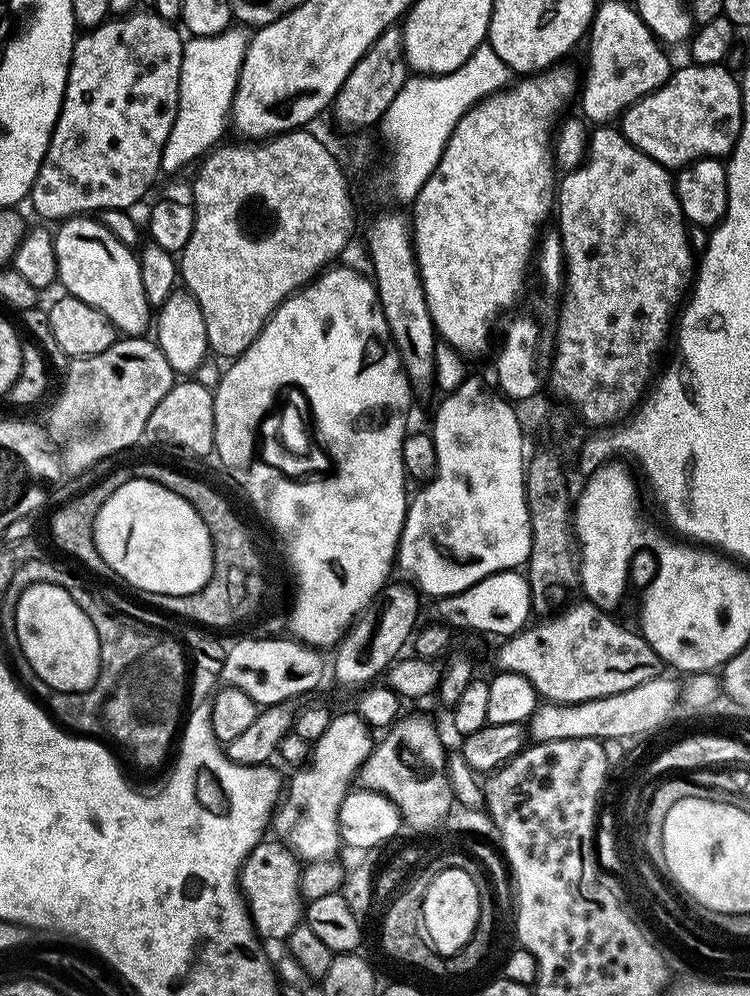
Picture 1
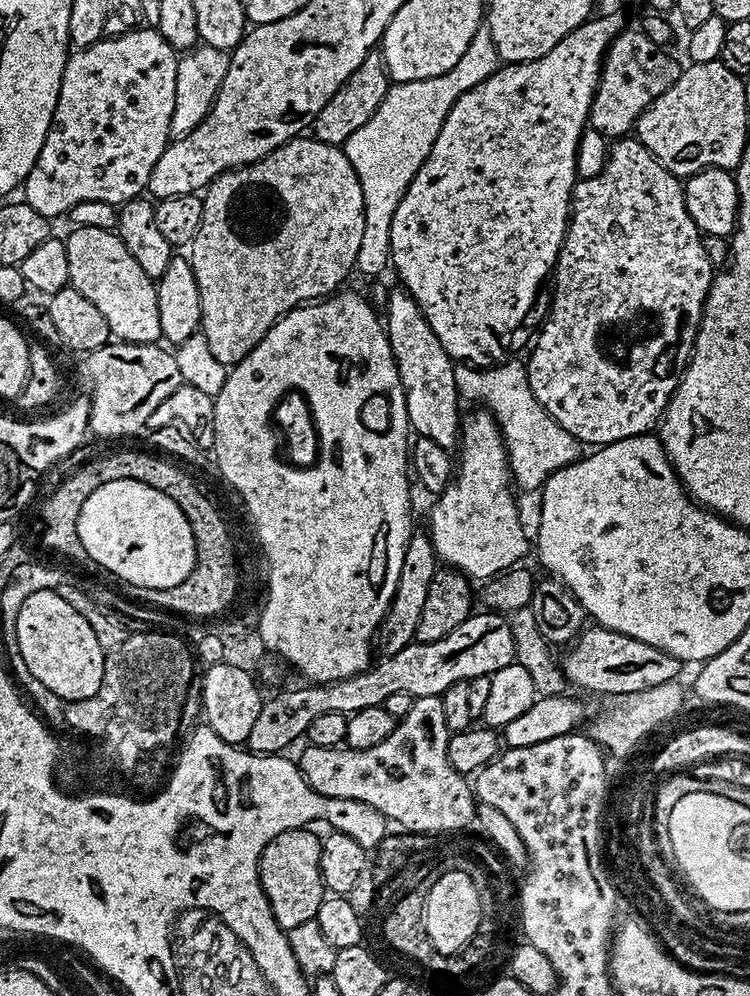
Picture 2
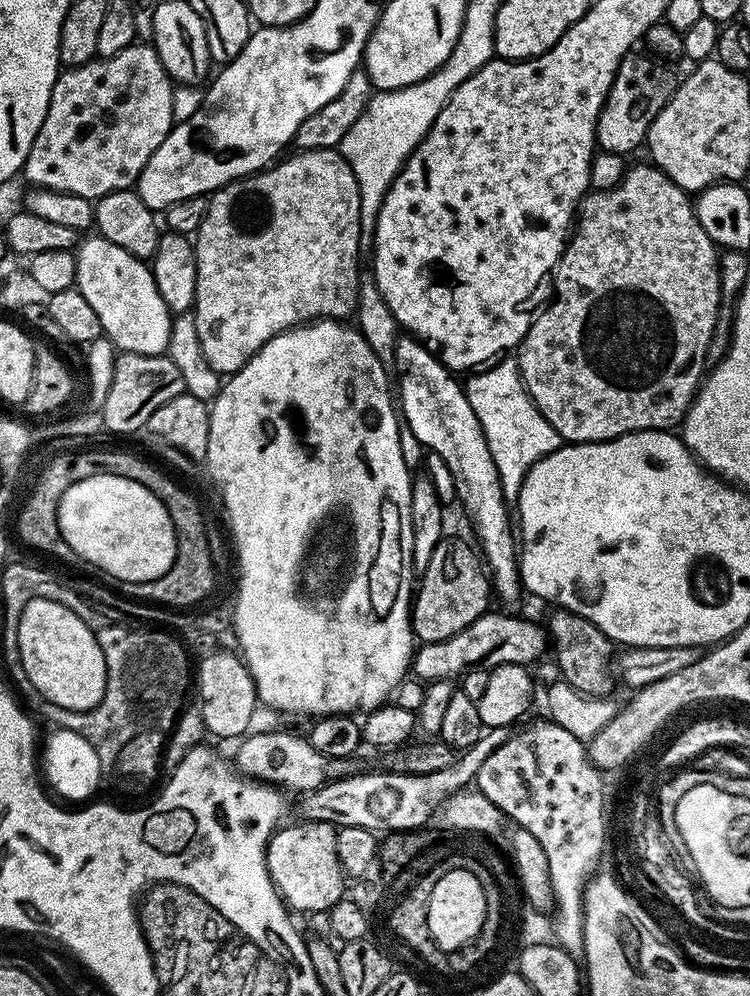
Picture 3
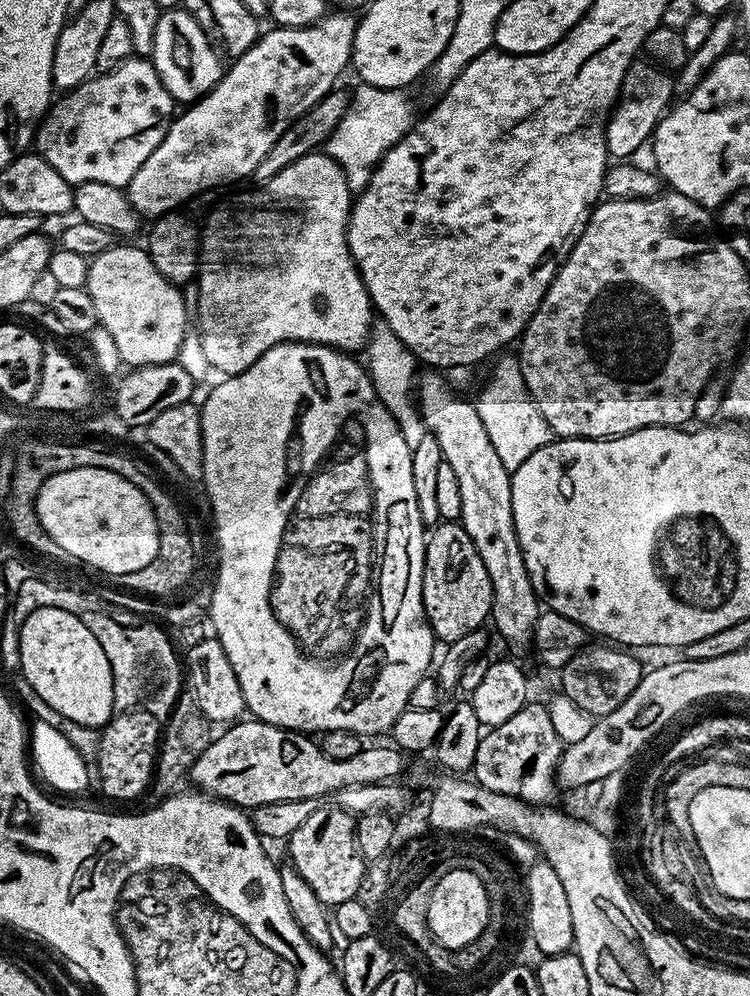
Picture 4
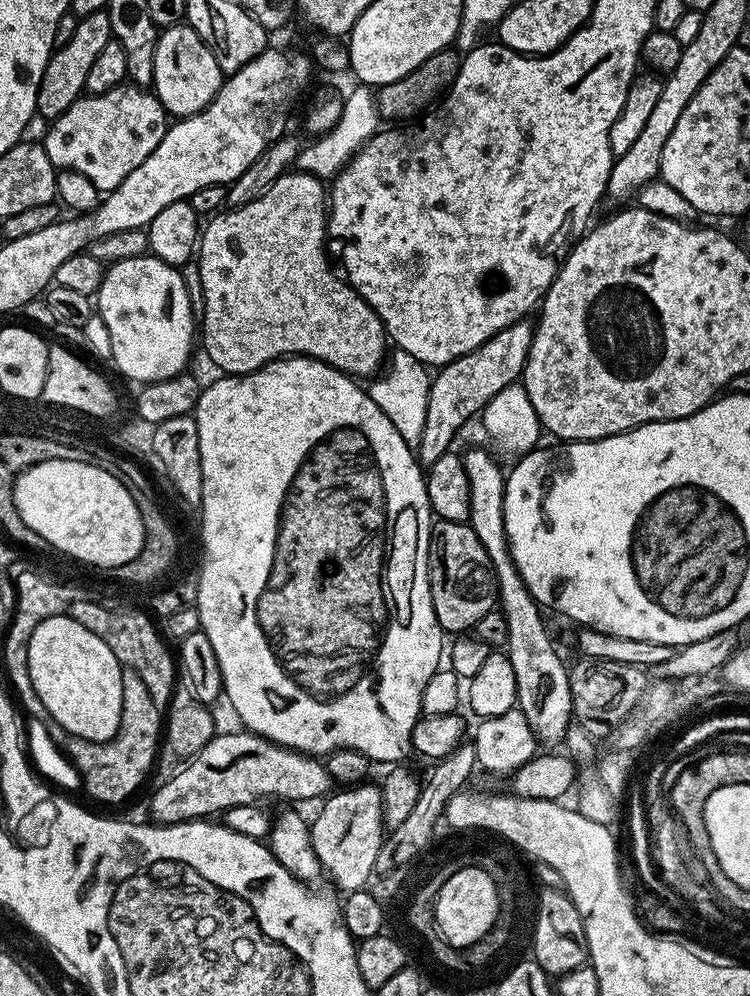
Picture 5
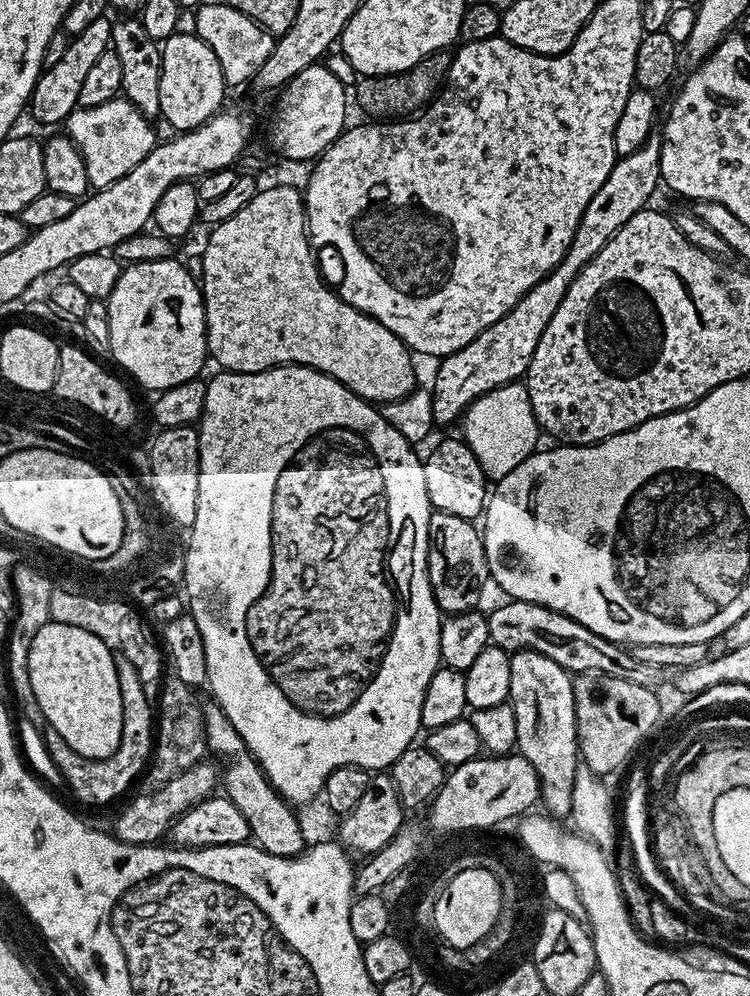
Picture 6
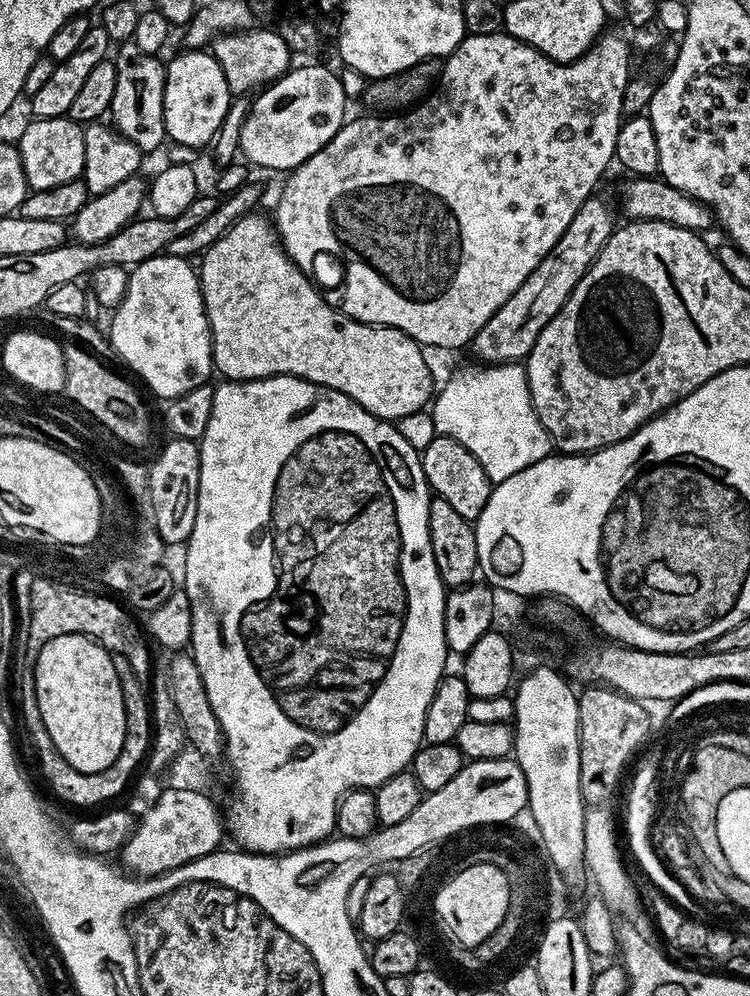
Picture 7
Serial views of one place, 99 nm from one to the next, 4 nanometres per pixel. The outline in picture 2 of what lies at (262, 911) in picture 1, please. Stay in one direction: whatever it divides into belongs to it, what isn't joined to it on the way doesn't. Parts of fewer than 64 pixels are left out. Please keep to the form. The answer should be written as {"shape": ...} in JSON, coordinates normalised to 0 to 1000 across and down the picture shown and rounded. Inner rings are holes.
{"shape":[[[388,831],[363,841],[351,851],[345,863],[345,882],[356,904],[361,908],[363,917],[375,933],[385,936],[400,928],[420,923],[428,906],[435,902],[435,889],[427,871],[429,843],[411,831]]]}

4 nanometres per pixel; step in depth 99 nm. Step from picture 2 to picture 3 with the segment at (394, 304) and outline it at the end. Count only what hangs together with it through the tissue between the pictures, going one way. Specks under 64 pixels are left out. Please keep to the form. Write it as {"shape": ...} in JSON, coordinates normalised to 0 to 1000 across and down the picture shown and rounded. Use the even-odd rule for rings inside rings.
{"shape":[[[548,335],[532,338],[525,367],[527,385],[528,382],[533,385],[531,410],[536,415],[537,425],[571,454],[583,454],[589,464],[600,468],[612,505],[619,505],[619,510],[629,521],[629,530],[640,541],[637,550],[653,575],[655,589],[660,597],[661,594],[667,597],[669,605],[685,605],[693,594],[696,595],[691,542],[689,539],[688,542],[683,539],[685,526],[677,523],[680,507],[671,500],[665,474],[655,459],[644,430],[623,403],[620,387],[609,381],[603,370],[595,368],[568,346]]]}

